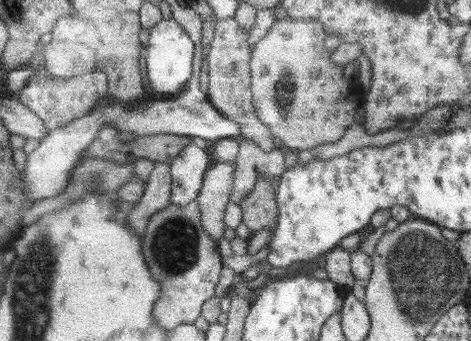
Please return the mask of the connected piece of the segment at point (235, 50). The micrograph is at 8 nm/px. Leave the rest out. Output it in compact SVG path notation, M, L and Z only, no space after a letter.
M234 19L222 20L214 26L214 38L208 52L208 86L206 97L222 114L241 126L241 137L256 143L264 152L272 151L273 137L268 127L256 118L249 89L249 59L247 32Z

